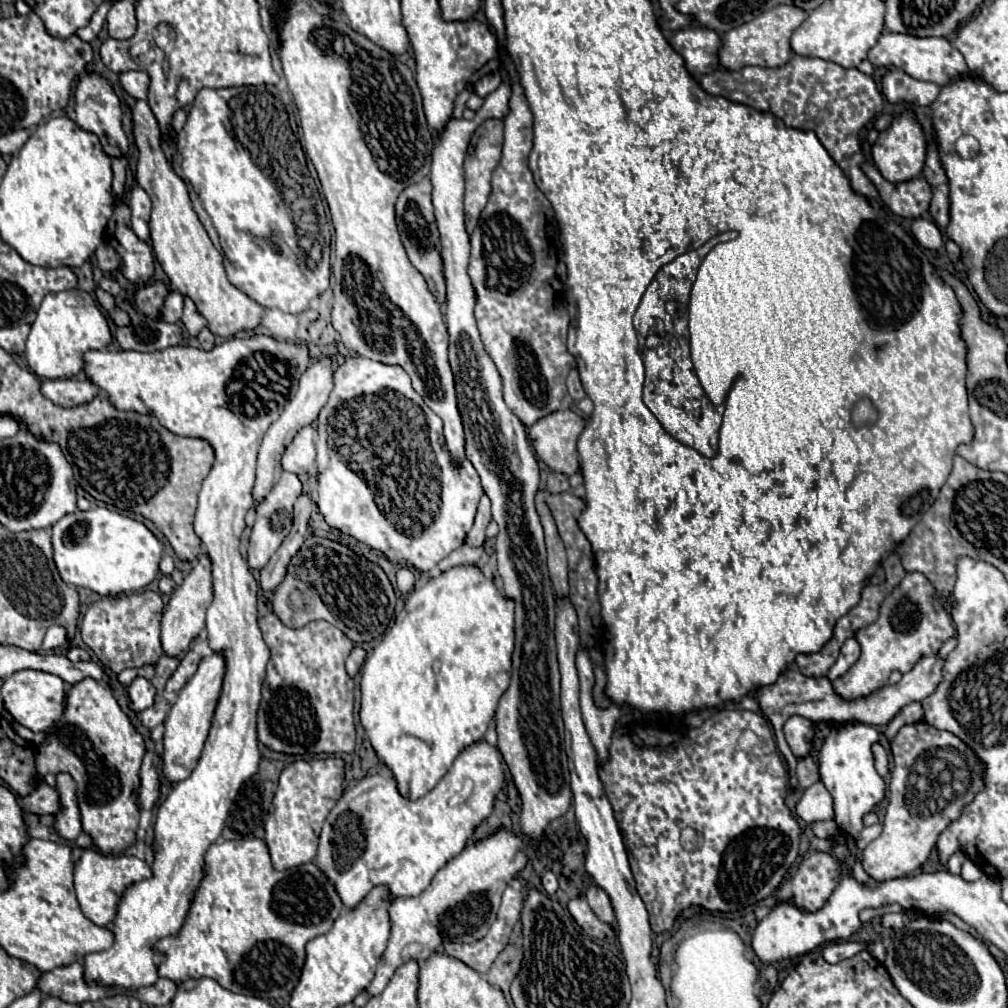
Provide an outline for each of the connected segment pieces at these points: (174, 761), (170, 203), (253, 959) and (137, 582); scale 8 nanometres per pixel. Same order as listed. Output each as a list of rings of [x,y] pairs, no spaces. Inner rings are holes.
[[[211,653],[209,657],[203,657],[197,673],[185,683],[185,687],[179,691],[177,701],[167,713],[163,733],[163,773],[171,783],[187,779],[199,761],[199,753],[203,751],[215,705],[219,701],[219,689],[223,687],[223,669],[223,653]]]
[[[137,101],[133,109],[133,123],[135,123],[135,143],[139,147],[139,161],[137,161],[137,183],[145,189],[145,193],[153,201],[151,211],[151,241],[157,261],[161,263],[163,271],[169,277],[169,291],[185,293],[193,299],[197,311],[207,319],[209,329],[213,335],[229,339],[241,329],[253,329],[261,323],[263,307],[233,287],[227,279],[223,269],[223,257],[213,247],[211,239],[207,237],[201,221],[197,219],[187,185],[181,177],[175,175],[169,161],[161,151],[161,129],[151,113],[147,101]]]
[[[241,836],[213,843],[205,857],[205,879],[191,903],[185,925],[175,937],[167,937],[157,943],[157,951],[167,955],[167,961],[159,965],[159,977],[167,977],[171,981],[211,977],[233,993],[253,995],[267,1001],[285,999],[299,983],[301,969],[305,965],[307,941],[327,933],[333,919],[337,919],[343,909],[345,907],[341,897],[335,893],[335,885],[327,881],[327,875],[315,863],[277,871],[263,839]]]
[[[105,507],[75,511],[51,527],[53,561],[65,583],[87,587],[99,595],[139,591],[159,573],[163,545],[139,521],[113,513]]]

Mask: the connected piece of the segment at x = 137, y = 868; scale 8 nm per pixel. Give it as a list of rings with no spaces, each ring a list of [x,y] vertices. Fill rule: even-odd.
[[[85,849],[75,865],[75,891],[83,915],[91,919],[95,925],[111,925],[117,913],[119,897],[123,897],[127,885],[133,885],[147,877],[151,877],[151,867],[133,855],[103,855],[95,849]]]

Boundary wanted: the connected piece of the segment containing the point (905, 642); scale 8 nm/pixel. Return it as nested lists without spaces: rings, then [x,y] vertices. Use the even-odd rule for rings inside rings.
[[[917,571],[907,573],[893,593],[883,601],[879,619],[873,625],[857,631],[855,639],[861,645],[861,657],[843,677],[833,681],[833,687],[845,699],[865,697],[881,689],[891,671],[909,671],[923,655],[937,655],[941,645],[953,635],[953,621],[935,597],[935,589],[927,577]]]

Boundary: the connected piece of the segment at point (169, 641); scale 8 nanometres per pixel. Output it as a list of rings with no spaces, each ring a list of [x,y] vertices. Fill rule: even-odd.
[[[203,553],[203,555],[199,555],[199,563],[185,577],[183,585],[179,585],[171,593],[171,599],[169,599],[167,609],[163,613],[163,619],[161,619],[161,643],[163,643],[163,651],[167,655],[175,657],[175,655],[179,655],[179,653],[183,653],[183,651],[189,649],[189,643],[205,627],[205,611],[211,605],[211,597],[213,597],[213,587],[211,587],[211,561]]]

